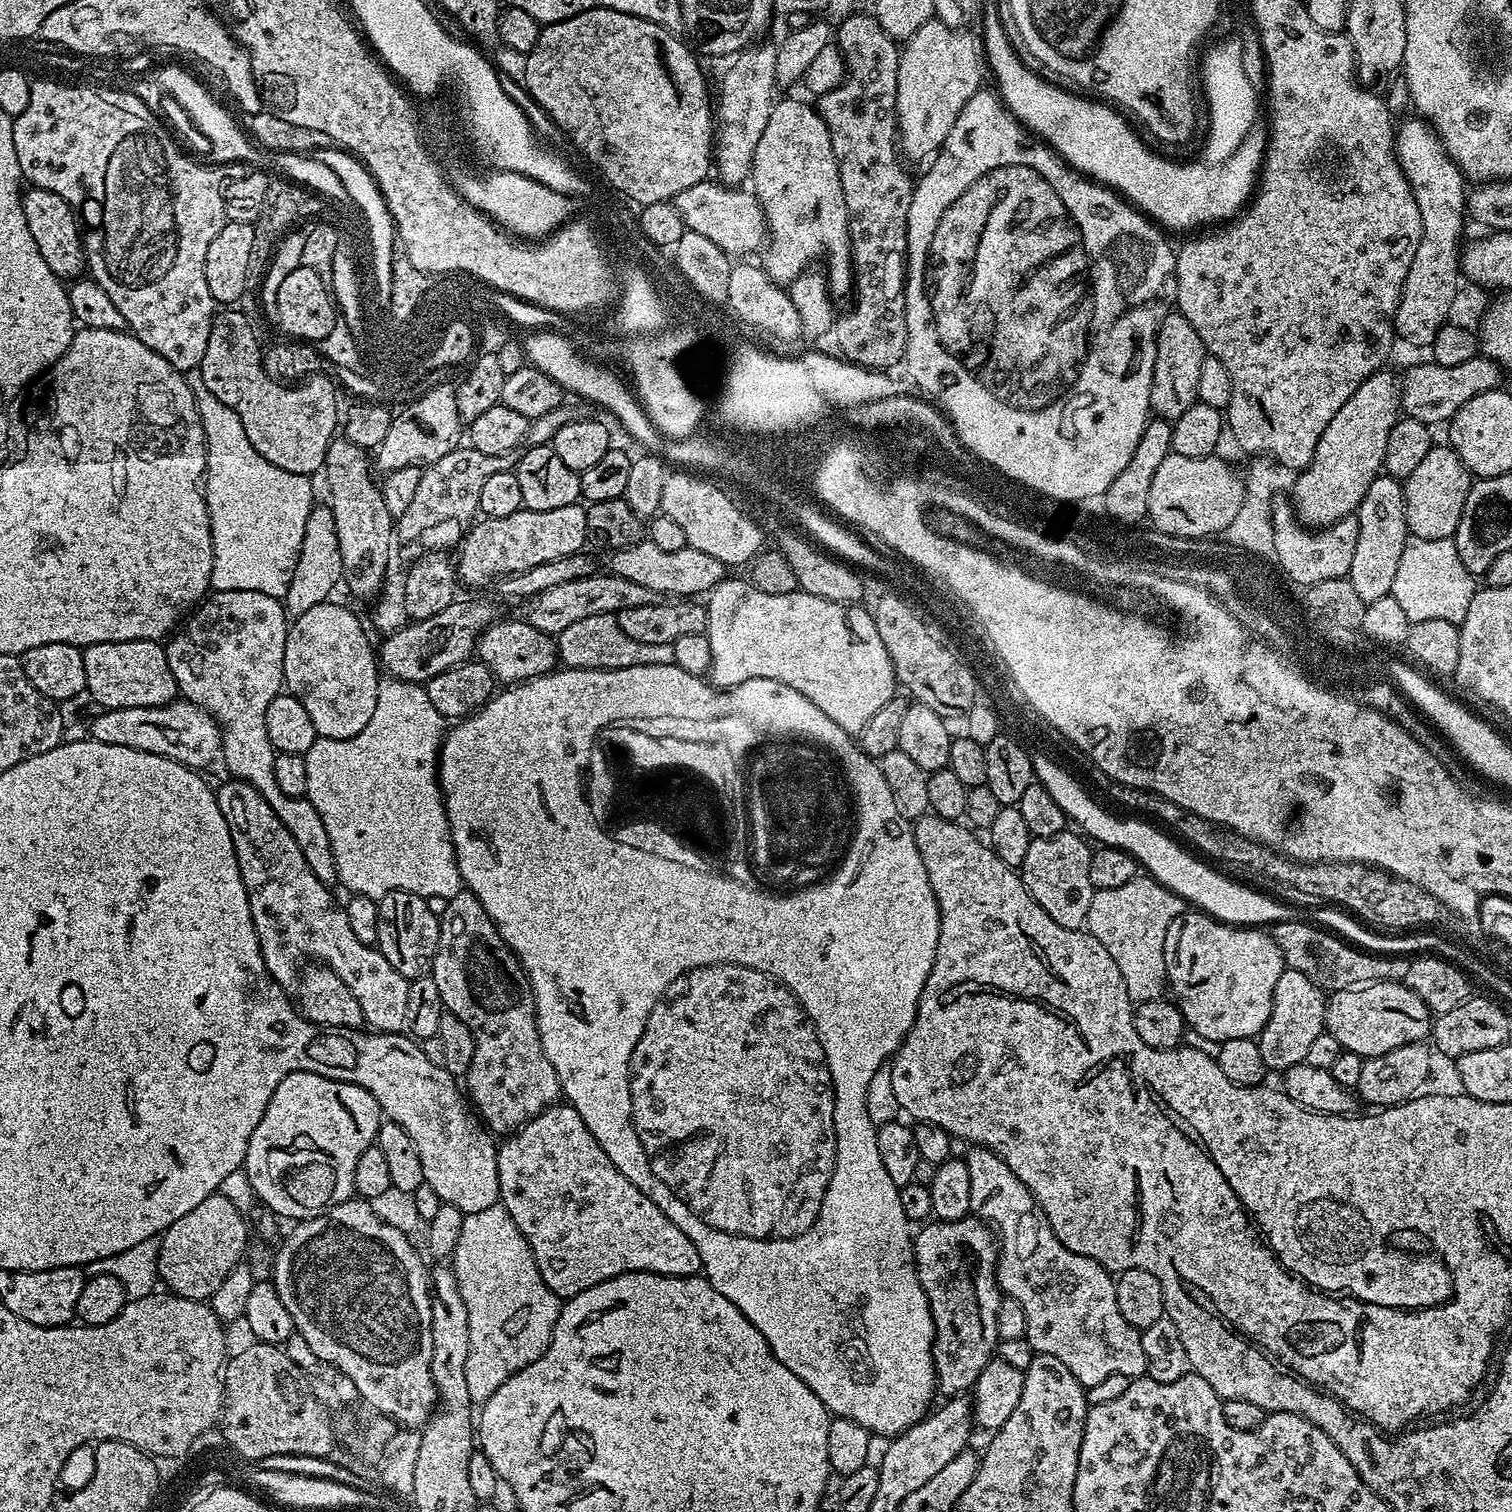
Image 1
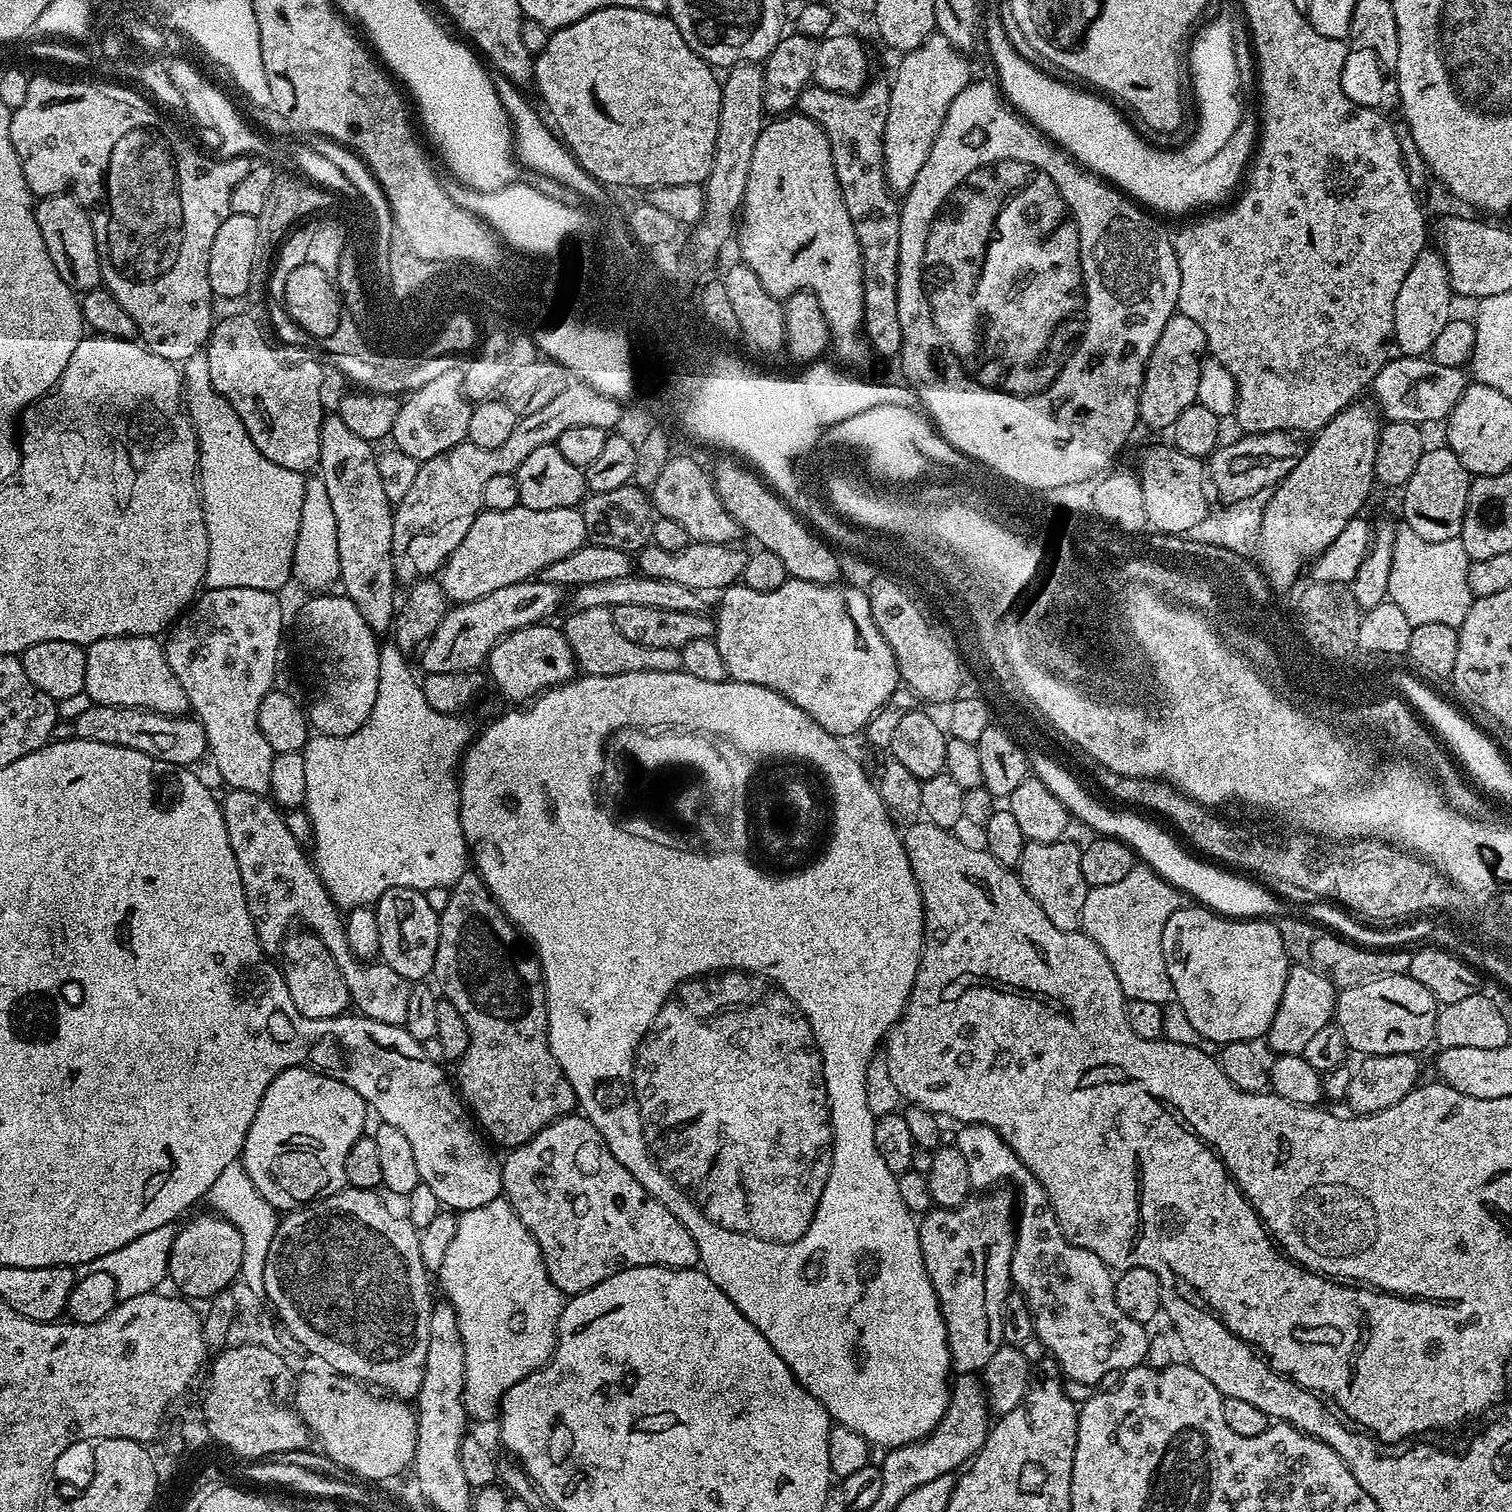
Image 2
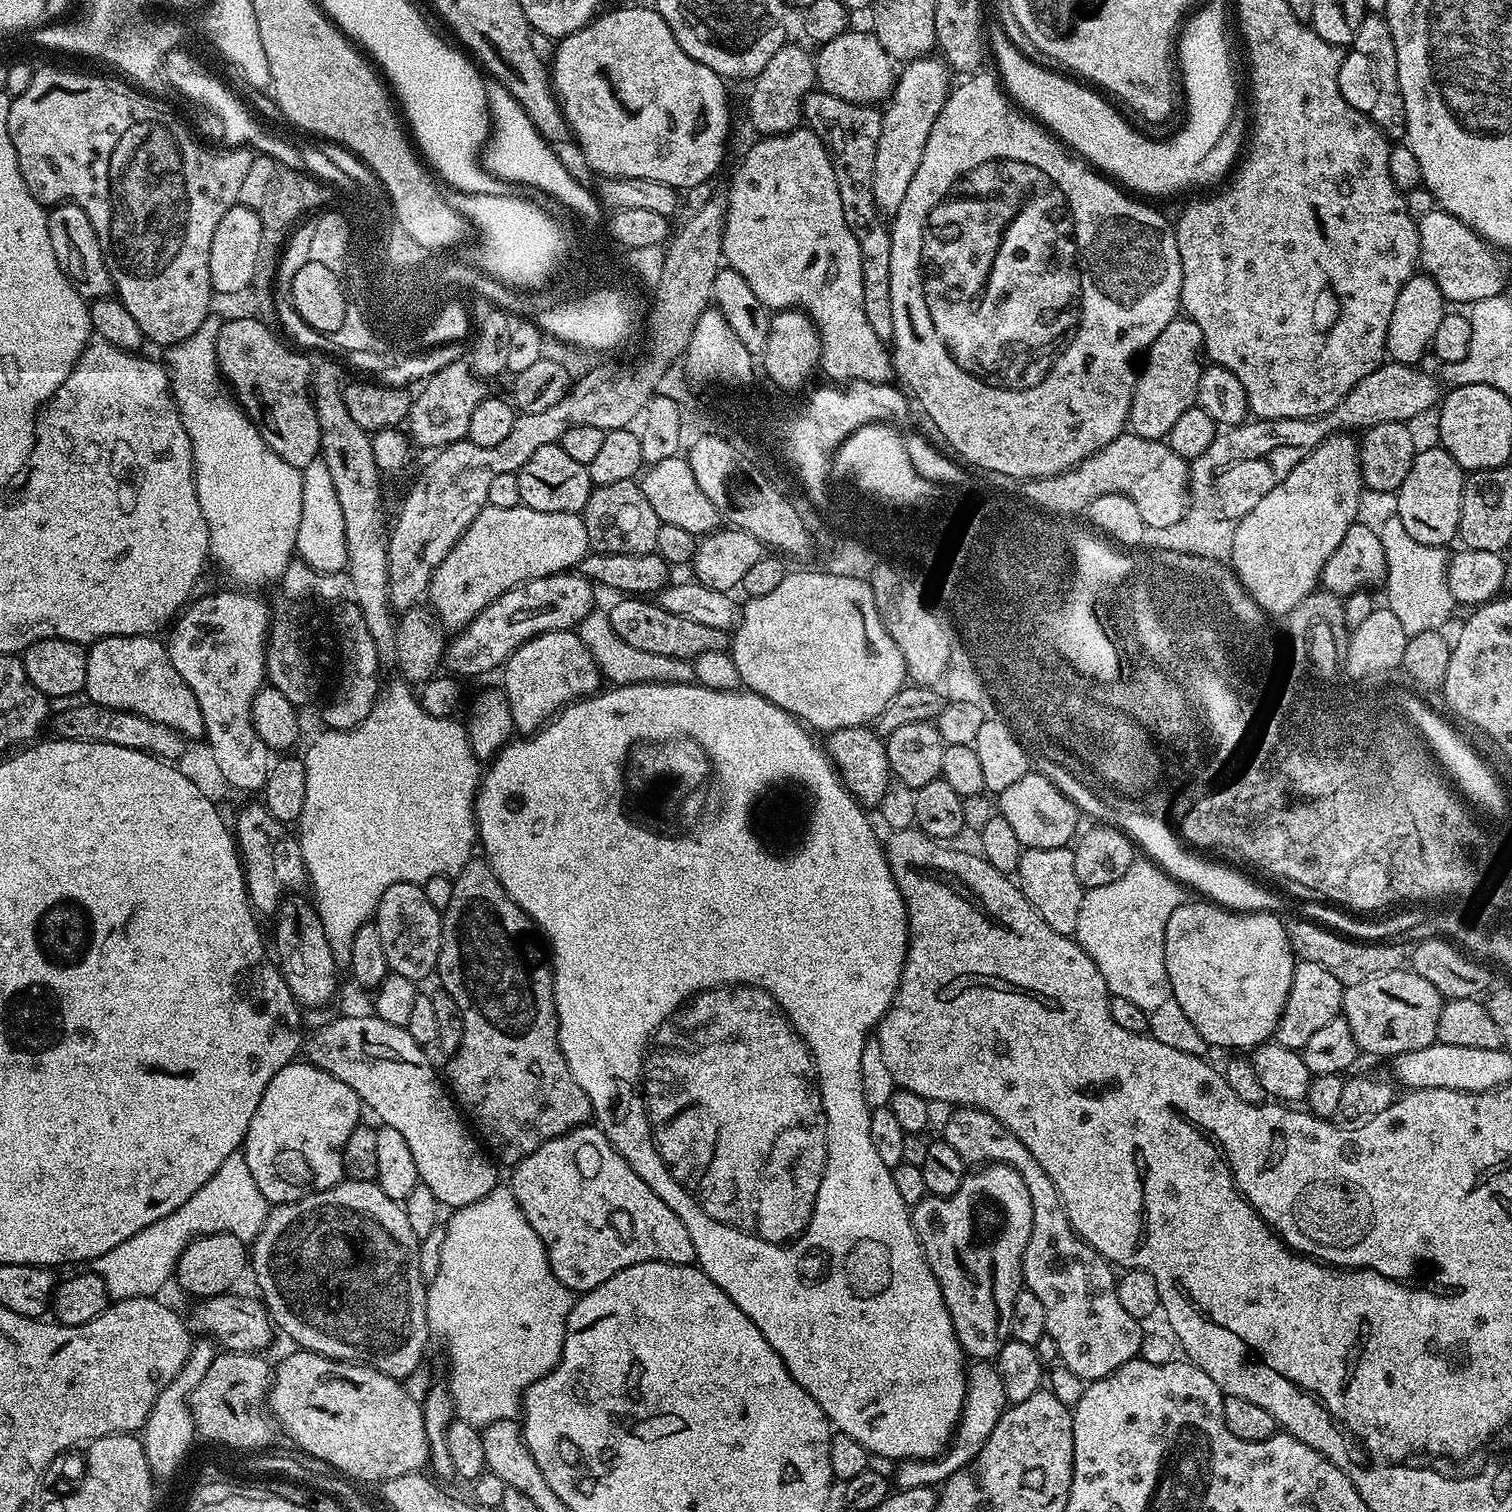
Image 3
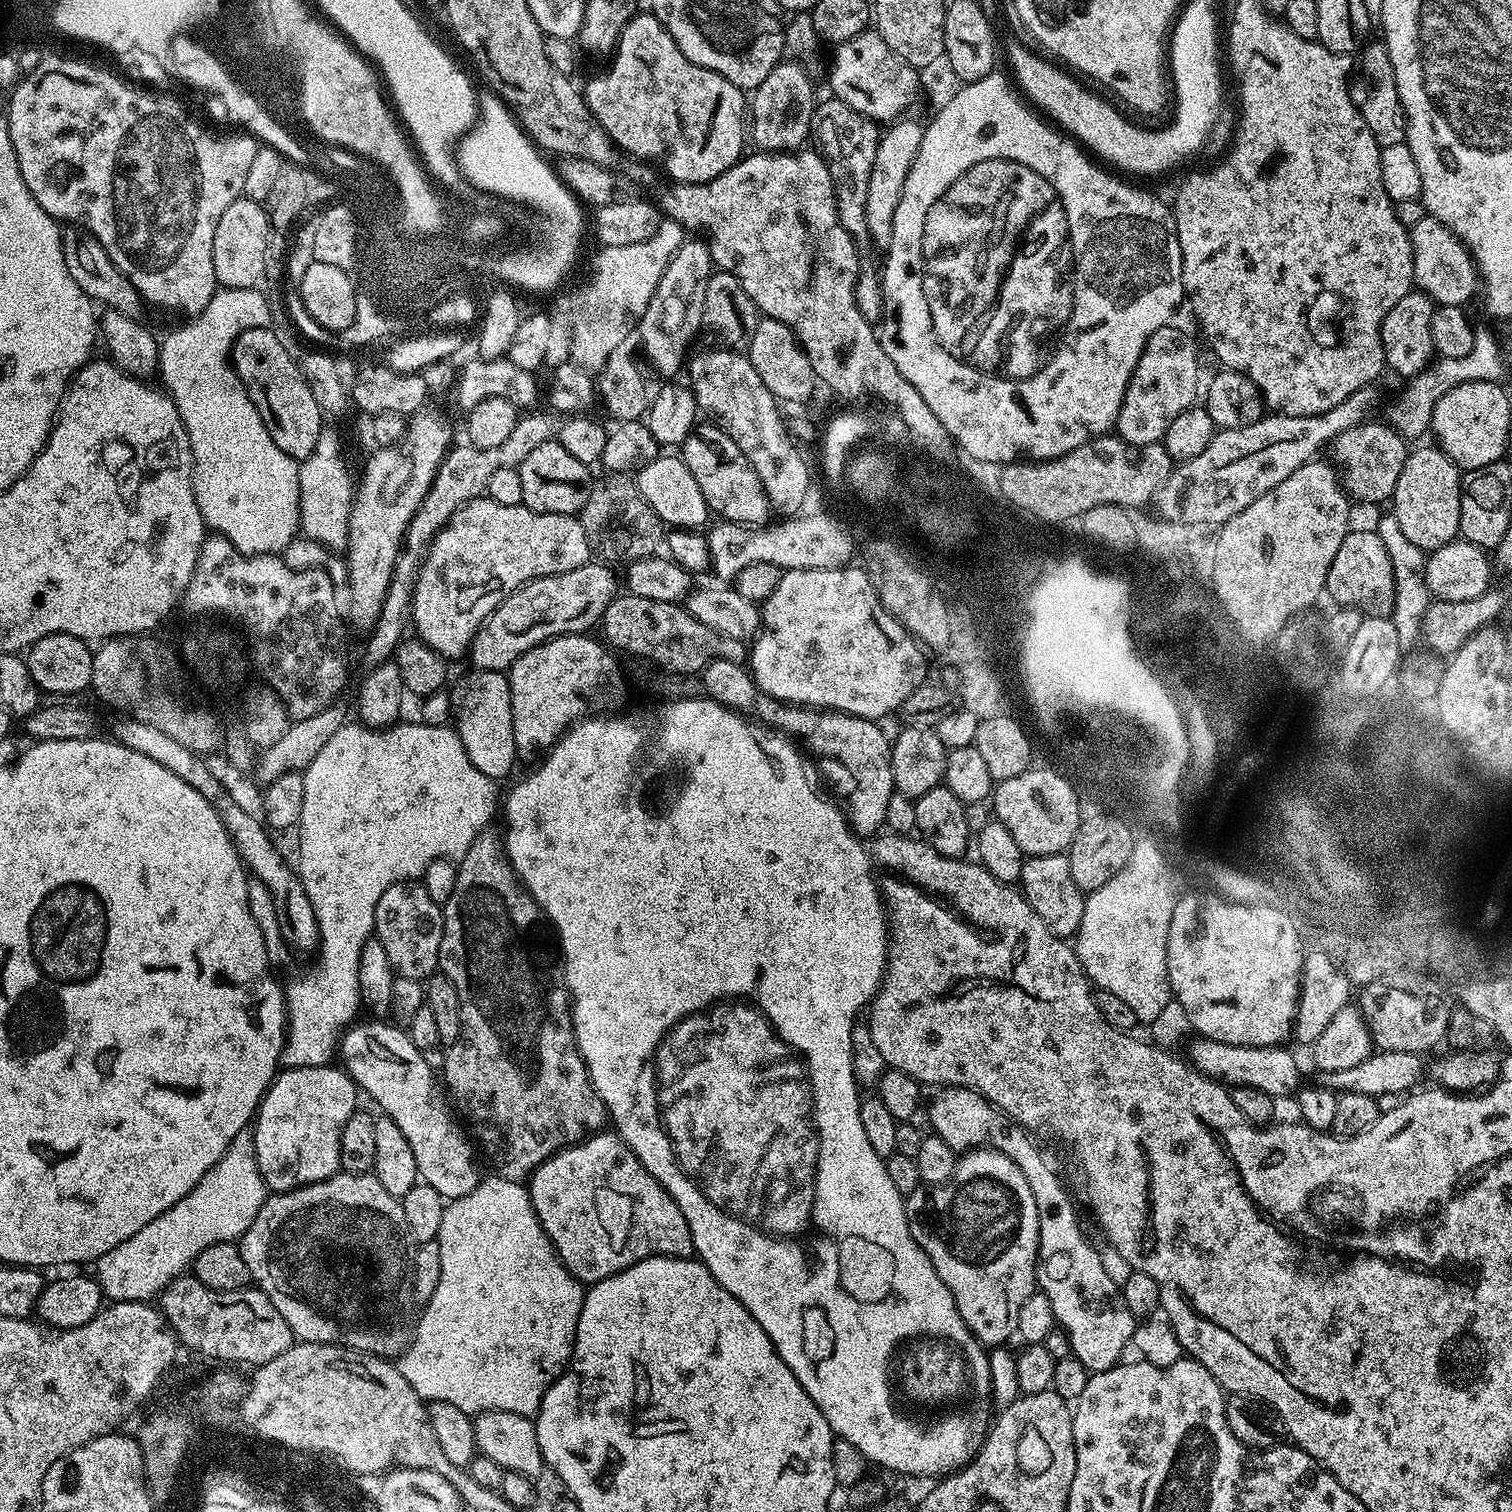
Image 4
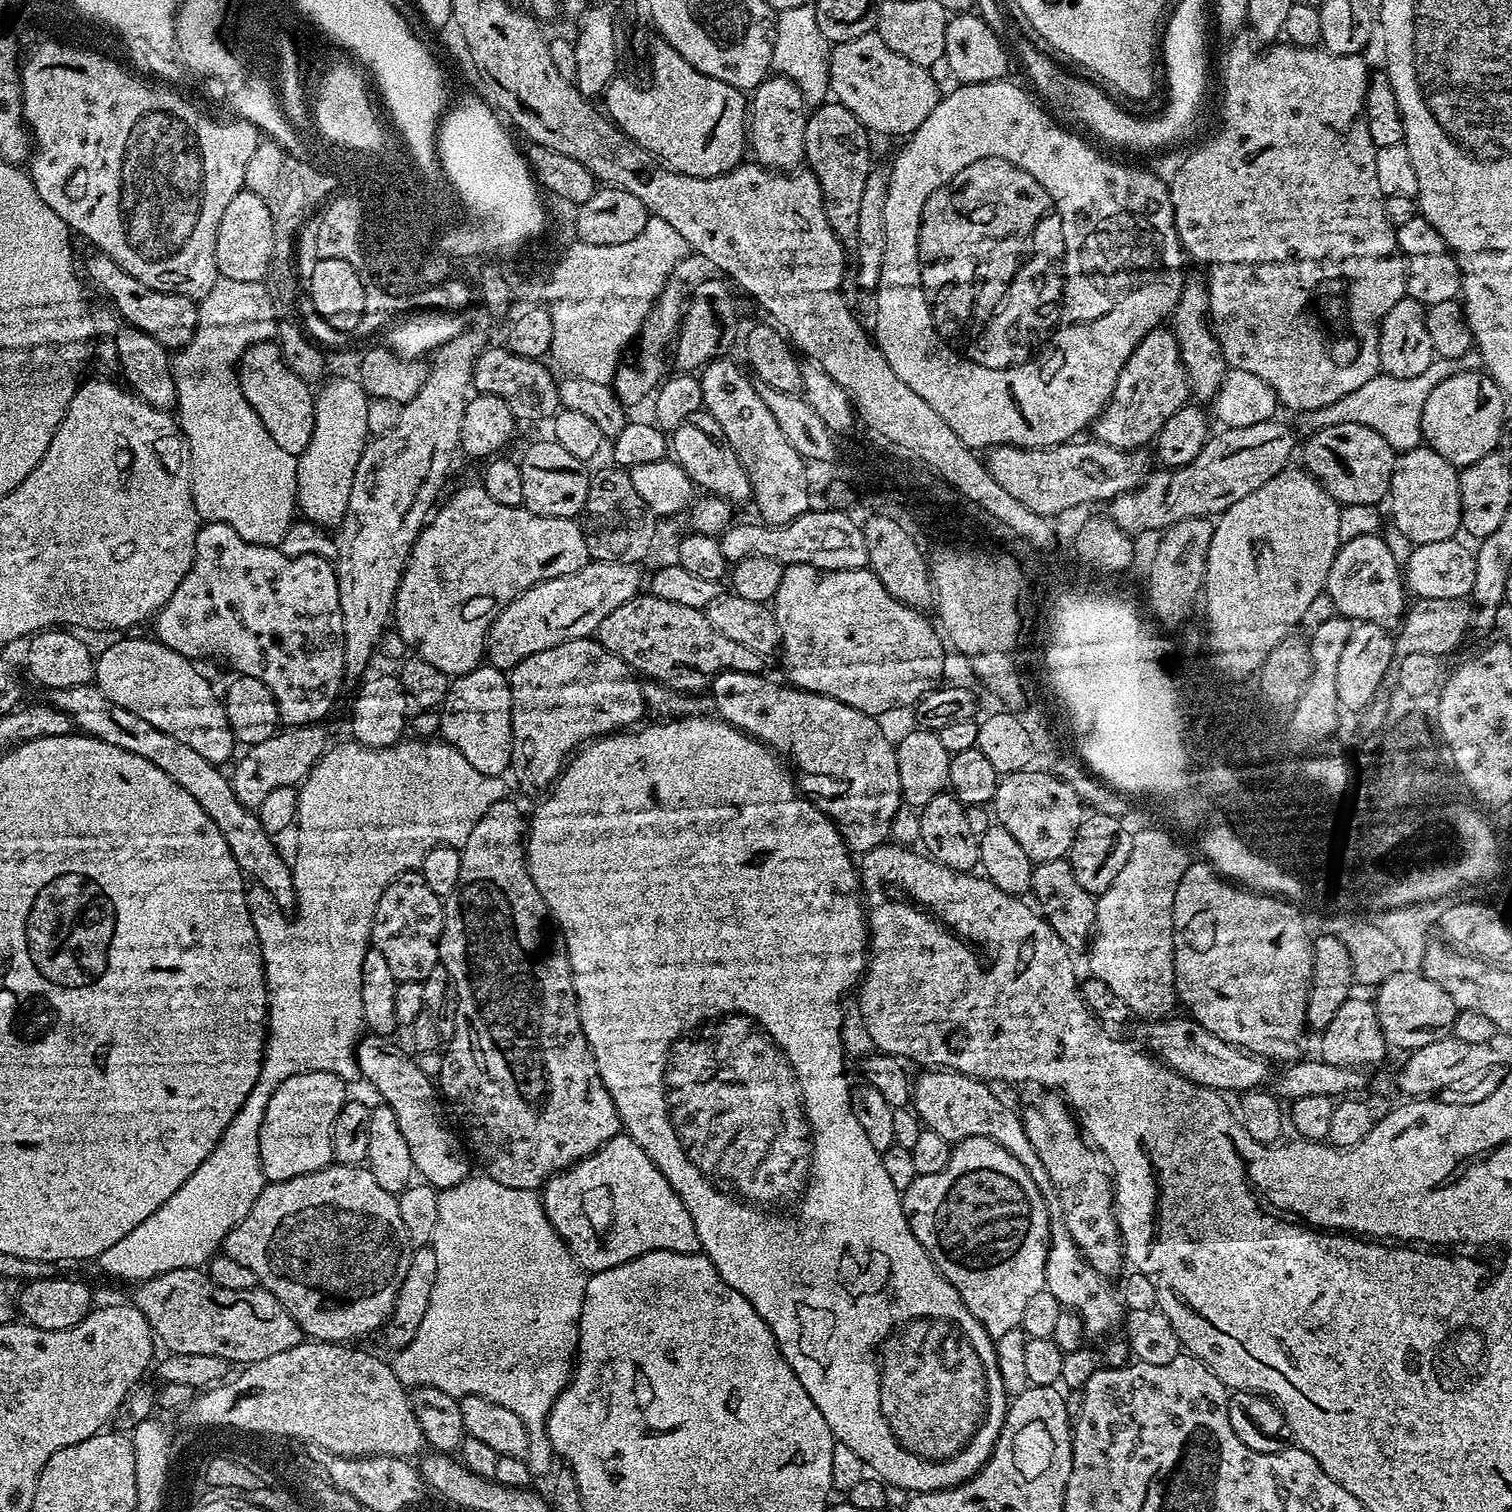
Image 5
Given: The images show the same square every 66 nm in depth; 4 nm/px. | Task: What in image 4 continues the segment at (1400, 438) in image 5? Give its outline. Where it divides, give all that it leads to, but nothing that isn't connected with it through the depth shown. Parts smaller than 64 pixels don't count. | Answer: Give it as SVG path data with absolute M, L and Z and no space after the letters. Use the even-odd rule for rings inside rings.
M1482 326L1476 328L1474 334L1474 347L1470 354L1462 358L1446 358L1445 356L1433 359L1420 371L1417 376L1411 377L1404 388L1404 393L1388 408L1386 423L1393 428L1398 435L1404 437L1405 441L1413 442L1426 432L1426 425L1432 419L1432 405L1440 397L1442 392L1449 392L1456 384L1465 384L1473 380L1503 381L1504 364L1496 360L1496 348L1498 352L1498 340L1495 335L1488 336L1486 329ZM1496 339L1496 340L1495 340Z

